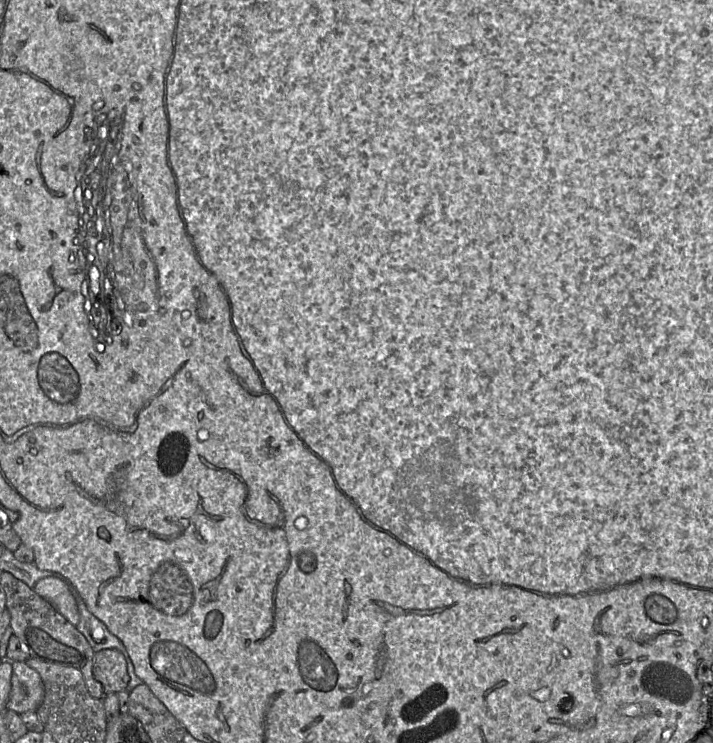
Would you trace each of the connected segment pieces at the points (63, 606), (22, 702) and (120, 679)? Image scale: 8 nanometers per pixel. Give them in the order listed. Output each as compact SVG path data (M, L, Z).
M45 577L35 584L33 590L76 627L80 619L79 611L66 582L55 577Z
M12 662L12 668L8 710L18 714L37 711L44 698L44 685L40 675L25 662Z
M104 649L94 654L93 677L101 683L105 694L126 690L130 677L123 654L116 649Z

